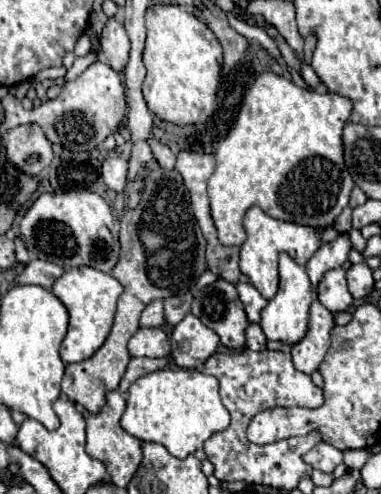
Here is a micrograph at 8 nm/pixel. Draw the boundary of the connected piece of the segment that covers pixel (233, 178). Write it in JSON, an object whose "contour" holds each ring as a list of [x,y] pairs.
{"contour":[[[266,71],[262,73],[254,85],[248,89],[248,93],[244,95],[244,103],[240,107],[240,113],[238,113],[238,121],[236,125],[230,129],[230,133],[226,135],[226,139],[220,143],[218,151],[216,151],[216,171],[212,173],[210,181],[208,181],[208,195],[210,195],[210,209],[212,209],[212,219],[216,223],[216,229],[218,229],[218,239],[222,245],[242,245],[244,239],[246,239],[246,231],[244,231],[244,225],[242,225],[242,219],[244,219],[244,213],[252,207],[252,205],[258,205],[262,207],[270,217],[274,219],[282,219],[282,221],[292,221],[292,223],[300,223],[300,225],[310,225],[310,227],[328,227],[332,225],[332,221],[342,213],[342,209],[348,205],[348,199],[350,199],[350,191],[354,189],[354,181],[346,169],[346,163],[344,163],[344,143],[342,143],[342,131],[344,131],[344,125],[346,121],[350,119],[350,113],[352,113],[352,101],[348,97],[342,97],[338,93],[314,93],[314,91],[306,91],[306,89],[300,89],[296,87],[286,75],[276,75],[272,71]]]}

